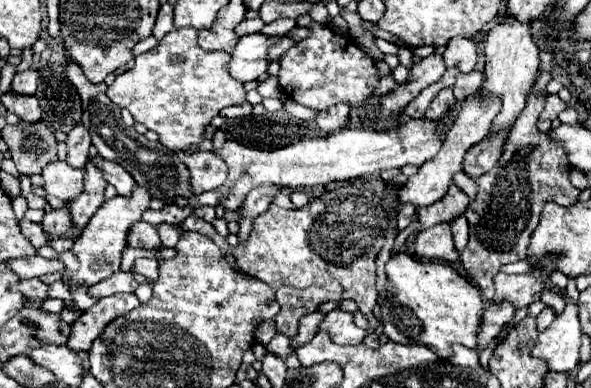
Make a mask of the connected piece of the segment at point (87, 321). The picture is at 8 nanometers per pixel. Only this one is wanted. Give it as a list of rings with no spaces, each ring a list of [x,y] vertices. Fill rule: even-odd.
[[[122,293],[122,295],[112,295],[96,301],[94,307],[84,311],[74,325],[72,325],[72,335],[68,339],[68,347],[74,351],[90,351],[92,343],[96,337],[100,337],[110,321],[114,321],[120,315],[126,315],[128,311],[136,309],[140,301],[136,299],[134,293]]]

